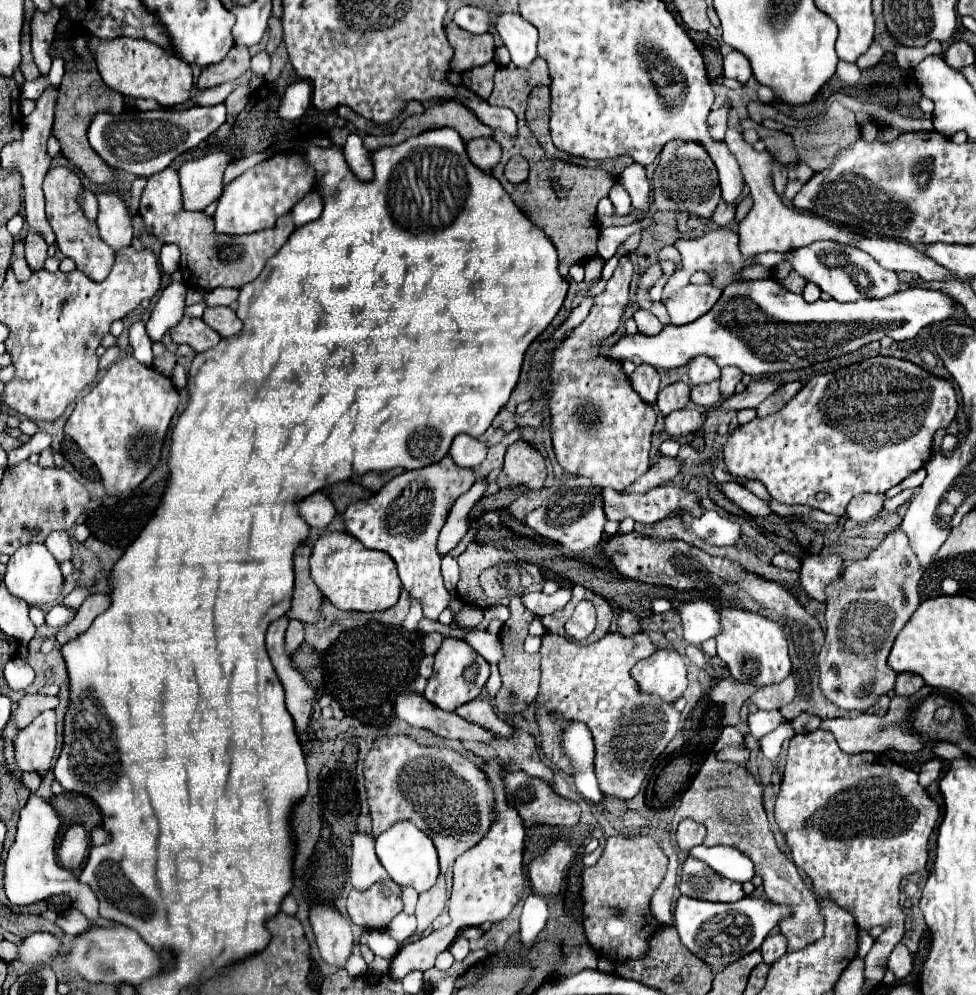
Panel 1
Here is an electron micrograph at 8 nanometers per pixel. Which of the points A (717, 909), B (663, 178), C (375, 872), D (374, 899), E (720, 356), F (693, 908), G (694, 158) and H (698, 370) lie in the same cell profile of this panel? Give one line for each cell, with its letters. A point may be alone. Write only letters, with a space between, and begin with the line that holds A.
A F
B G
C
D
E
H

